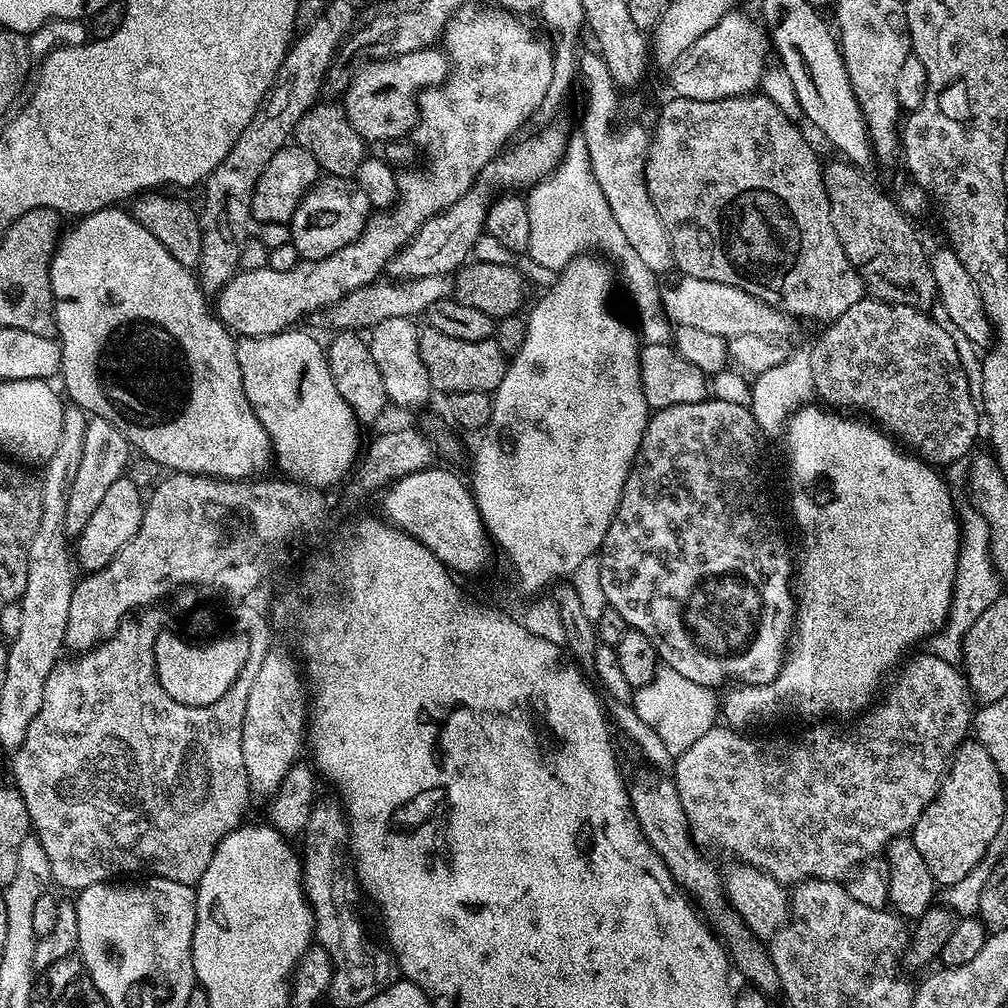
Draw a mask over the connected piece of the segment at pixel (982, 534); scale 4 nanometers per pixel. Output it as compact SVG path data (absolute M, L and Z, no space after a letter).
M954 478L948 480L948 488L952 492L952 499L956 501L956 517L960 520L960 553L958 566L954 578L952 591L952 605L948 611L948 620L944 627L931 637L931 655L942 658L946 662L959 665L964 655L964 639L968 636L970 626L978 622L978 618L1002 594L1002 581L996 572L990 552L990 526L986 526L986 518L972 505L969 499L967 479Z

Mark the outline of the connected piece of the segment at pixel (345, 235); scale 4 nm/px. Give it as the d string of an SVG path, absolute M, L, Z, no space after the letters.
M325 175L302 198L291 218L292 243L302 260L321 260L354 242L368 225L370 205L355 179Z

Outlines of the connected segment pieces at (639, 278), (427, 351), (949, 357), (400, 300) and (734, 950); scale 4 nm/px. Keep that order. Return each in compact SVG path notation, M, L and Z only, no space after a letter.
M582 138L575 139L567 141L560 163L544 179L527 189L530 238L526 255L538 267L549 268L552 274L556 274L577 256L605 252L600 254L609 261L612 259L620 267L620 276L636 303L635 323L638 325L639 339L644 344L669 343L673 339L674 325L662 310L660 288L652 288L654 274L648 269L646 262L638 258L630 242L626 242L626 234L622 234L618 222L614 222L614 214L610 214L610 205L606 202L601 187L598 182L594 182L586 142Z
M425 327L420 334L420 351L424 365L428 368L432 387L437 393L451 394L466 390L495 393L508 369L509 357L497 346L495 339L462 342L462 338L450 338L450 334Z
M865 296L858 302L854 302L853 306L850 306L838 319L832 321L829 325L825 325L821 331L823 331L822 334L813 345L811 344L809 351L815 395L818 398L821 397L823 399L821 401L825 405L840 410L846 409L868 415L891 435L899 439L899 441L915 455L934 466L952 464L962 459L973 448L978 436L978 430L980 428L981 431L982 428L980 410L975 400L973 389L972 392L970 390L970 382L962 366L958 348L953 340L955 339L953 333L938 326L936 320L933 319L931 315L924 313L921 309L910 307L907 304L884 303L881 300Z
M427 276L387 283L367 284L334 302L330 315L336 330L370 330L378 322L386 322L386 318L420 318L427 313L430 306L434 306L434 302L449 299L454 292L452 276Z
M655 770L647 771L642 773L636 781L631 781L628 784L628 797L632 803L632 813L645 840L648 840L653 850L663 858L664 865L668 867L668 876L671 879L676 879L681 884L679 887L705 913L707 913L706 911L721 911L716 916L716 922L719 925L716 925L716 928L722 936L726 935L729 940L727 943L730 947L730 960L735 971L737 968L748 979L745 981L751 987L759 988L765 994L779 993L778 970L774 970L774 962L768 954L767 947L761 941L753 938L748 929L744 927L744 923L740 921L740 917L732 911L731 907L726 906L721 873L716 873L715 866L704 857L707 855L697 848L696 843L692 841L692 835L686 822L686 814L682 810L675 783L669 777L661 776Z

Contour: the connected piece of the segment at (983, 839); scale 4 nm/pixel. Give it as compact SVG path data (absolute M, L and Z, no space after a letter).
M965 742L956 750L952 763L936 796L922 810L912 828L910 838L922 854L922 862L930 870L937 885L962 882L978 862L988 854L988 848L1001 835L1004 824L1004 784L998 766L981 744Z

